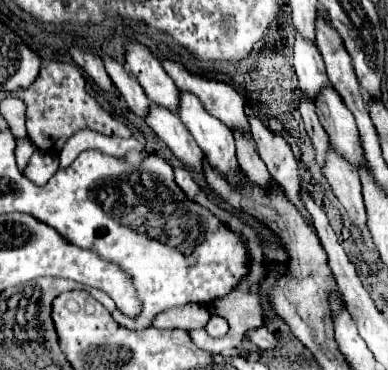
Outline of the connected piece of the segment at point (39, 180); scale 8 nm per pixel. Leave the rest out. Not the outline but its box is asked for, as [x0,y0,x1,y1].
[28,150,58,186]

